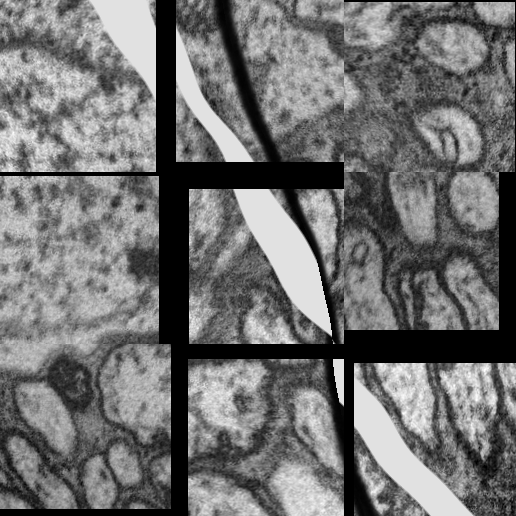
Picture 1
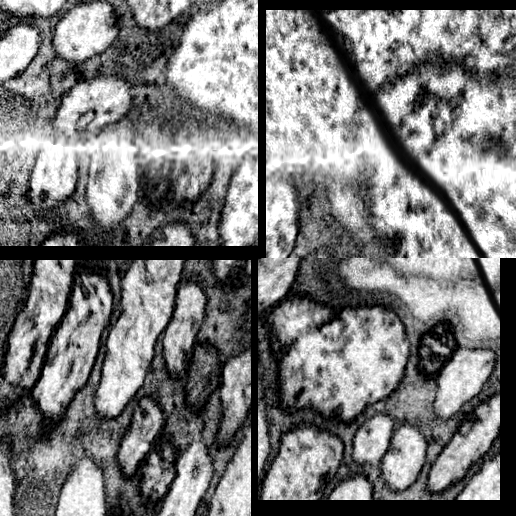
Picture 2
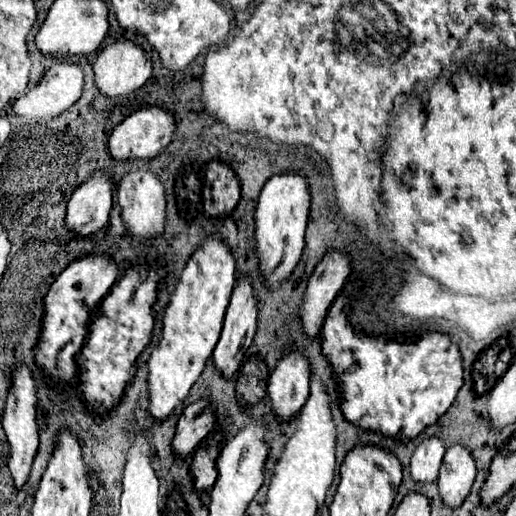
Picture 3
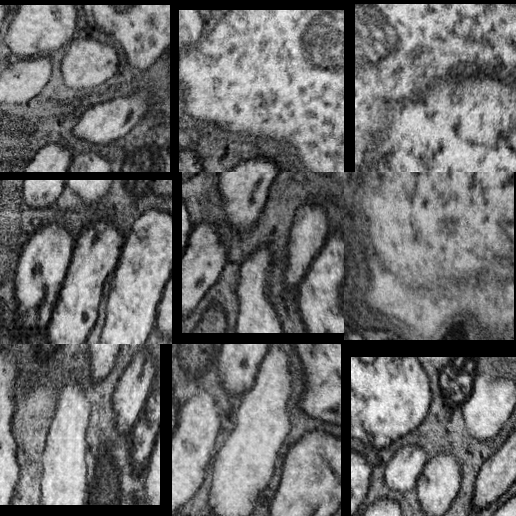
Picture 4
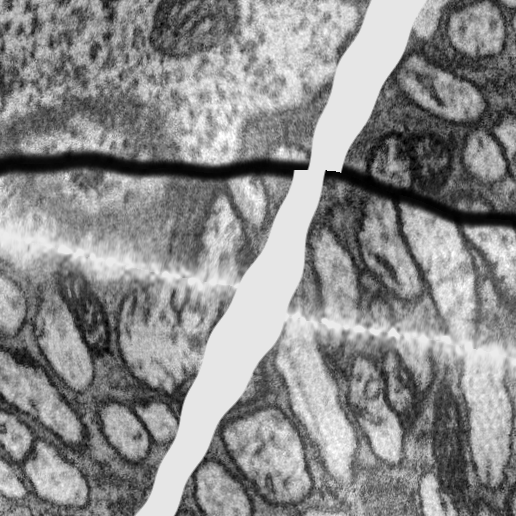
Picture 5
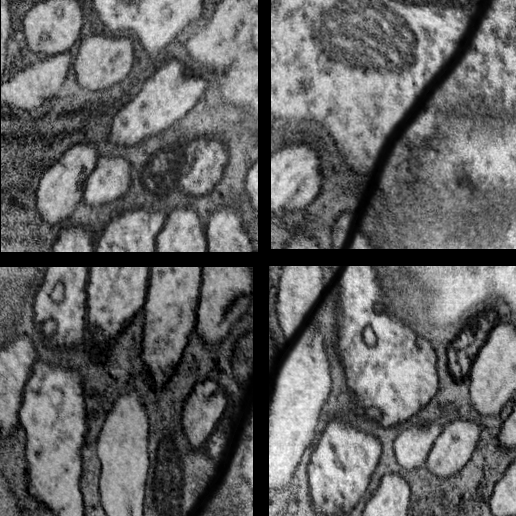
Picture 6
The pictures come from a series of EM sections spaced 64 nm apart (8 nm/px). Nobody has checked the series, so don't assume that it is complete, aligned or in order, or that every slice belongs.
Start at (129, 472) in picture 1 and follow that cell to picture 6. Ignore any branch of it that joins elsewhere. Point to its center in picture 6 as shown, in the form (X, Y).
(412, 446)

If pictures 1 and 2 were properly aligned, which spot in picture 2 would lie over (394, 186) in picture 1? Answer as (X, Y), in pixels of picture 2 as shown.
(130, 194)

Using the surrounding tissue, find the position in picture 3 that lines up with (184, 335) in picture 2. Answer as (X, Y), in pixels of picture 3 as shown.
(231, 356)

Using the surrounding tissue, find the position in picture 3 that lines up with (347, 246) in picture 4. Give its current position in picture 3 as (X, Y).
(390, 260)

